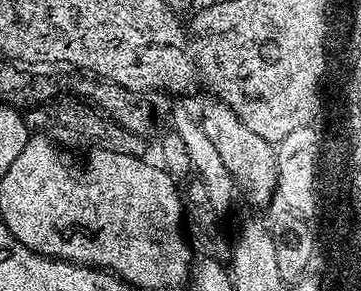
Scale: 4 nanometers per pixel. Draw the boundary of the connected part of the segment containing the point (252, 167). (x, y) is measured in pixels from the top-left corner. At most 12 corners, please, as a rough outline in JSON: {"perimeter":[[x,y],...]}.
{"perimeter":[[203,100],[202,125],[254,205],[279,188],[275,146],[225,102]]}

